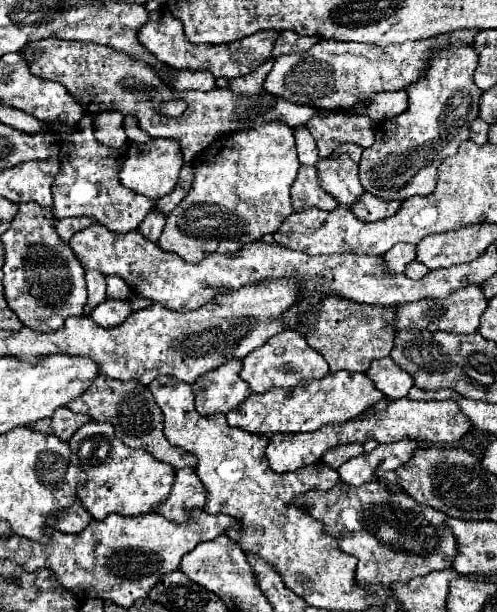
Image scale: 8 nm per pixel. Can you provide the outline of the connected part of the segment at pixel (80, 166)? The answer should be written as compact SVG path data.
M85 114L79 120L79 132L71 134L71 142L61 146L59 152L59 172L53 180L53 214L57 220L71 218L71 216L87 216L95 222L103 224L111 232L129 232L137 228L143 218L151 212L153 200L145 198L141 194L135 194L133 190L127 190L125 186L119 186L119 166L123 166L123 152L107 146L99 146L95 142L91 130L91 122L95 116Z

